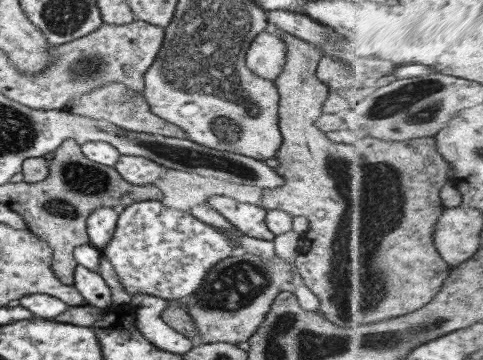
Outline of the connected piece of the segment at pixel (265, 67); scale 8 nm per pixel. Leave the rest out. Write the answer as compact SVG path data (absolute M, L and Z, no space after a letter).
M265 31L258 33L244 53L247 69L257 77L273 81L285 64L286 45L280 39Z

